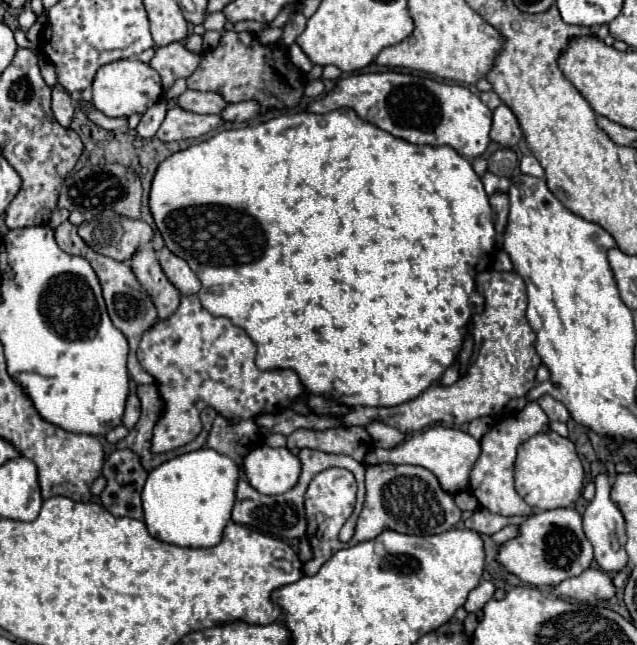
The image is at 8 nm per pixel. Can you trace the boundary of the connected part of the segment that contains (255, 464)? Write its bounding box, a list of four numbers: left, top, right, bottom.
[242,444,300,494]

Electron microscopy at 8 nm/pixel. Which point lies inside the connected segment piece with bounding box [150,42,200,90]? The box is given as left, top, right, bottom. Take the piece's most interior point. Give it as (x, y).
(173, 61)

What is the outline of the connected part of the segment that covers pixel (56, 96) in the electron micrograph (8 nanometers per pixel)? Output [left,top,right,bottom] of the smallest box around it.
[52,86,74,128]

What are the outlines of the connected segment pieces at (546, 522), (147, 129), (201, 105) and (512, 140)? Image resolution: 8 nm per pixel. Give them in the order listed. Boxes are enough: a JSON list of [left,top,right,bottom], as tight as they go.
[[498,508,594,586],[136,98,168,138],[178,90,228,114],[490,104,522,148]]

